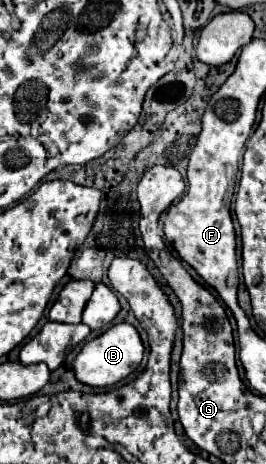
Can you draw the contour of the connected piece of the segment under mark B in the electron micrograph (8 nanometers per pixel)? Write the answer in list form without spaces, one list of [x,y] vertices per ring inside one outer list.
[[[114,324],[104,334],[84,344],[84,348],[74,360],[74,374],[82,384],[88,384],[92,388],[106,388],[130,376],[138,368],[142,358],[144,358],[144,344],[138,330],[132,324]]]

